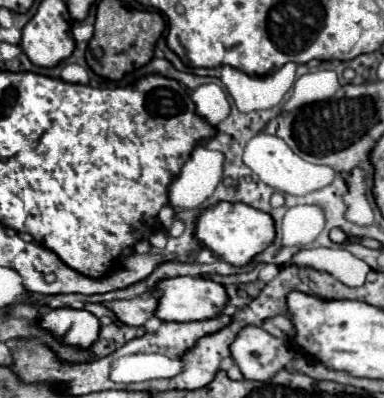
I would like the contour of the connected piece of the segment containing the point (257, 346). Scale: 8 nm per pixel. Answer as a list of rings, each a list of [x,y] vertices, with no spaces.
[[[247,326],[231,344],[231,356],[247,380],[267,382],[293,360],[295,350],[263,328]]]

